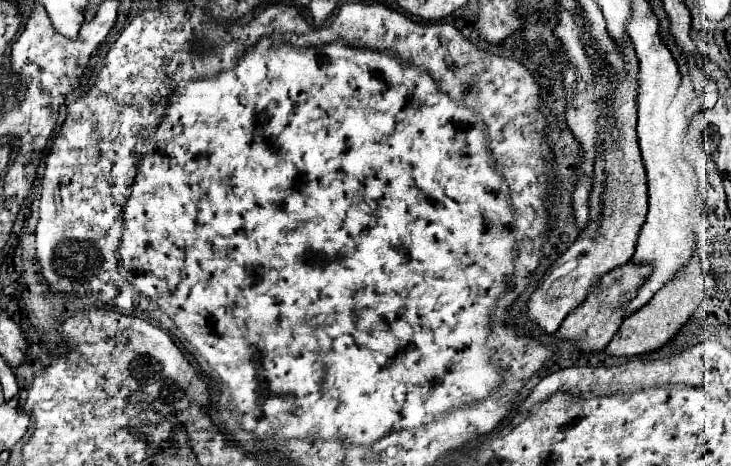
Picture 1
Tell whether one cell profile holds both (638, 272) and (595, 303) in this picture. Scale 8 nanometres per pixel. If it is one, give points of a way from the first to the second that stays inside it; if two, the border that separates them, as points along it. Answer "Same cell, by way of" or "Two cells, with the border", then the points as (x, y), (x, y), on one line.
Same cell, by way of (604, 300)

